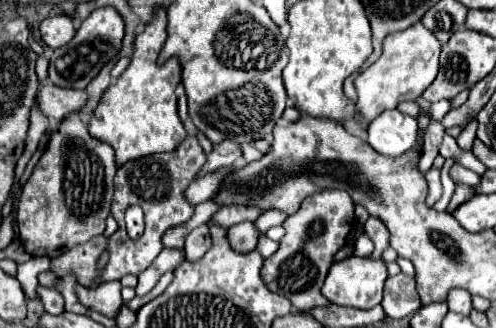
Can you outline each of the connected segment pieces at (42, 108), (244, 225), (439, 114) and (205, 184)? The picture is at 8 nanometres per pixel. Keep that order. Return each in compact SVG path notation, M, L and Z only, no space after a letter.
M43 82L37 92L37 108L47 118L63 120L69 112L81 110L81 106L87 102L85 90L69 90L69 88L55 88L51 82Z
M241 222L227 230L227 240L235 252L243 252L243 254L253 252L257 238L259 238L259 232L251 222Z
M439 100L439 102L435 102L435 104L431 106L429 116L435 118L435 120L441 120L449 110L451 110L451 100Z
M227 168L223 172L215 172L215 176L205 176L205 180L193 180L185 192L185 200L191 204L191 206L197 206L205 200L209 200L213 194L215 194L215 188L219 186L219 180L231 172L233 168Z

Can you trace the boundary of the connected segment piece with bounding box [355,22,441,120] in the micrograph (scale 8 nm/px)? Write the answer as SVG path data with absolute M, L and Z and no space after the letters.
M421 22L413 24L407 30L387 36L387 40L383 42L381 58L355 80L355 88L359 96L357 98L359 112L365 118L373 120L381 112L395 108L403 100L419 98L437 76L439 52L441 52L441 42Z

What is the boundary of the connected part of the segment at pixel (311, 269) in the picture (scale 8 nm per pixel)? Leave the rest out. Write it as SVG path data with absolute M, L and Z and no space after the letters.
M319 192L319 196L307 196L307 200L301 202L301 208L285 218L285 236L279 242L279 250L263 262L261 280L265 286L275 294L285 296L295 310L329 304L321 294L321 286L333 264L333 254L345 244L353 222L355 204L347 192Z

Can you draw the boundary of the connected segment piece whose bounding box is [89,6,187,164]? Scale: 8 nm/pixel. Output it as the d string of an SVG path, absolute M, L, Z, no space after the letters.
M157 6L153 18L135 38L133 56L127 70L119 76L115 84L111 84L103 92L91 116L89 132L95 138L113 146L117 164L155 152L171 152L187 138L187 130L177 114L177 94L175 94L175 88L181 82L183 70L181 62L175 56L163 64L157 62L157 56L167 36L165 28L167 28L167 10L163 6Z

